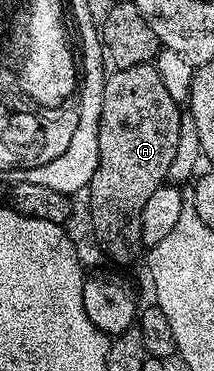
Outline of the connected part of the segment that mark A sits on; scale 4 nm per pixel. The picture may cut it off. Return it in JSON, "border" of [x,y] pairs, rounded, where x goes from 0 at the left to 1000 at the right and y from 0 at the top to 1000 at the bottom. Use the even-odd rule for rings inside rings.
{"border":[[[715,170],[570,181],[491,216],[463,315],[463,434],[407,528],[435,633],[547,709],[603,709],[654,677],[664,685],[668,553],[785,485],[771,480],[827,429],[846,299]]]}

